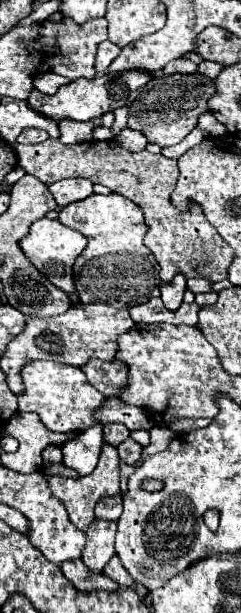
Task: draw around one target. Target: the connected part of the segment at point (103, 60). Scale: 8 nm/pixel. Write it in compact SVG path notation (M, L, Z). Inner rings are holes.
M103 41L103 43L99 45L99 51L97 51L97 65L95 65L97 71L105 71L105 67L111 65L113 57L117 57L119 51L121 51L121 49L115 47L115 45L111 45L111 41Z

